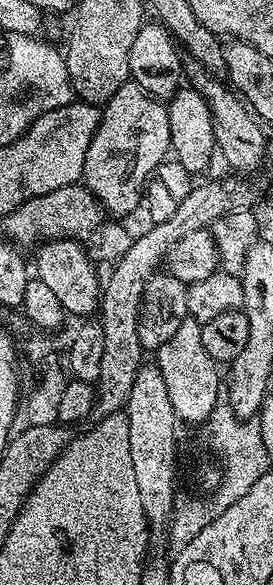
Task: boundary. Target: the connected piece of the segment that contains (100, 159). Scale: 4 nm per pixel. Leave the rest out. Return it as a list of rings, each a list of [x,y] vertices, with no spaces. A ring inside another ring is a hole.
[[[131,80],[124,82],[122,88],[101,109],[99,127],[91,138],[86,160],[83,161],[82,182],[109,215],[124,218],[124,215],[141,207],[146,183],[155,173],[154,168],[166,154],[169,155],[171,149],[167,112],[167,107],[161,101],[149,97],[136,82]]]

